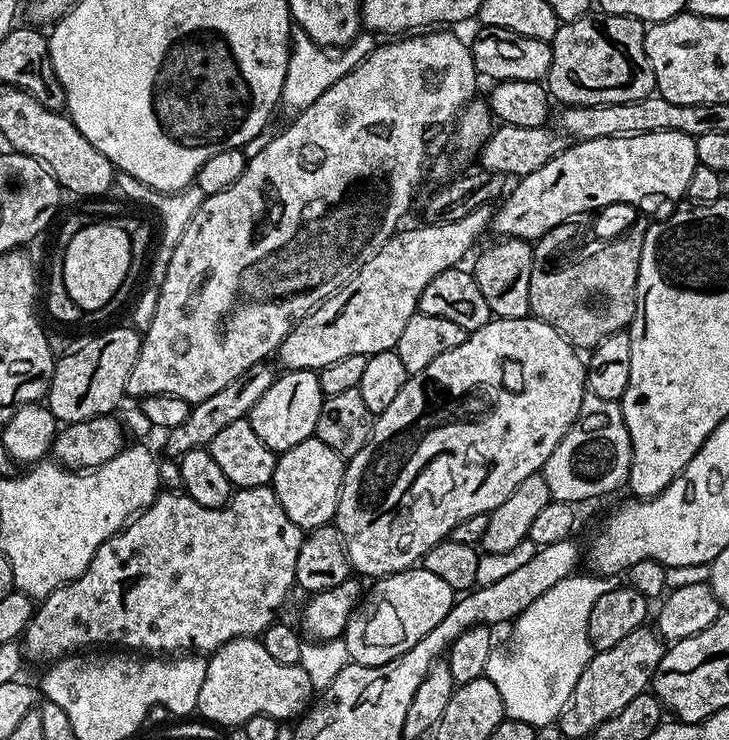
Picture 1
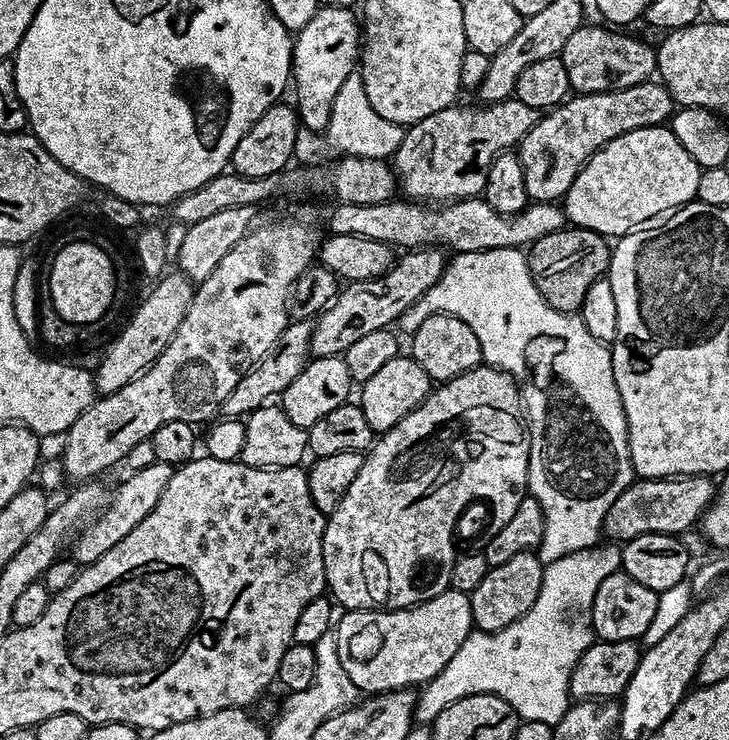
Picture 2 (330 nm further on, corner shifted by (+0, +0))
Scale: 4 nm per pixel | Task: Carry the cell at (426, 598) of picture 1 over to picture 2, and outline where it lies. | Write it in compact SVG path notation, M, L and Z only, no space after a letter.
M445 590L437 596L429 595L411 608L395 610L348 610L344 617L334 624L336 641L338 642L338 658L342 662L342 670L350 674L350 682L364 694L396 692L400 688L409 690L423 686L435 678L440 671L454 658L458 646L466 642L466 638L474 631L472 623L472 597L467 592Z

